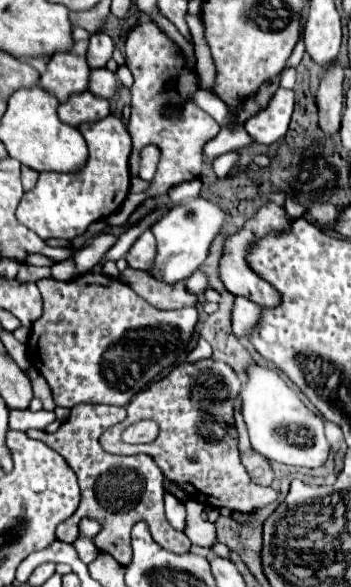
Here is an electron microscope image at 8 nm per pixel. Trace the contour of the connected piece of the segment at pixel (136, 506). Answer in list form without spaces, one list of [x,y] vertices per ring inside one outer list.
[[[83,403],[75,405],[71,409],[71,417],[57,429],[57,433],[47,433],[39,429],[29,429],[27,435],[31,439],[39,439],[45,445],[49,445],[53,451],[57,451],[67,465],[75,471],[81,487],[81,503],[77,511],[63,521],[57,529],[57,539],[73,543],[77,539],[77,525],[83,517],[95,519],[101,523],[101,531],[95,535],[93,543],[99,551],[113,555],[123,567],[131,563],[131,527],[137,521],[147,521],[149,531],[153,539],[171,553],[189,553],[191,541],[187,535],[171,529],[165,519],[163,509],[163,473],[155,465],[155,461],[147,455],[133,455],[133,457],[121,457],[111,455],[101,449],[99,435],[109,429],[115,423],[121,423],[125,419],[125,407],[113,407],[113,405],[101,405],[101,403]]]

